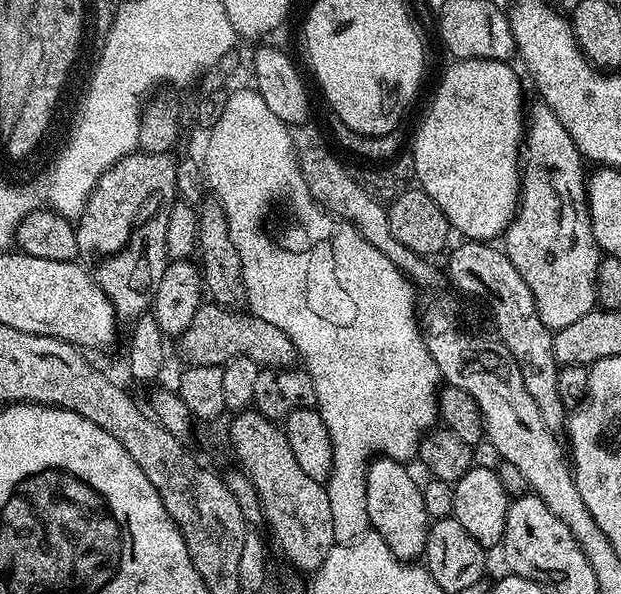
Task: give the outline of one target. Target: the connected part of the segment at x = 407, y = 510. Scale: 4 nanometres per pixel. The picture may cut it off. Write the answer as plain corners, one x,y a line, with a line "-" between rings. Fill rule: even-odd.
379,457
367,467
367,519
372,530
379,533
393,555
406,562
424,556
427,548
429,518
420,482
411,478
408,466
401,461

